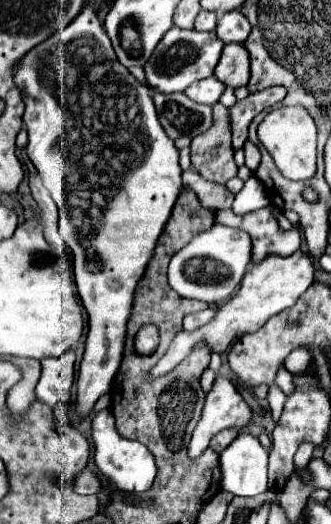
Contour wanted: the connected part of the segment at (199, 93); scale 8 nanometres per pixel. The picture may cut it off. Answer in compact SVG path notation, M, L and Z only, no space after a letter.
M211 77L211 79L203 79L199 83L193 83L185 95L189 99L193 99L195 103L203 103L203 105L215 105L219 101L219 97L223 95L225 85L219 83L219 79Z

